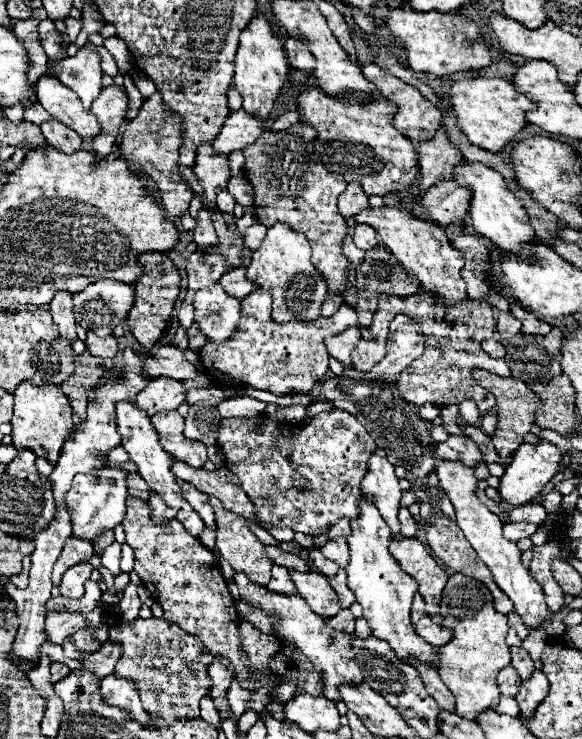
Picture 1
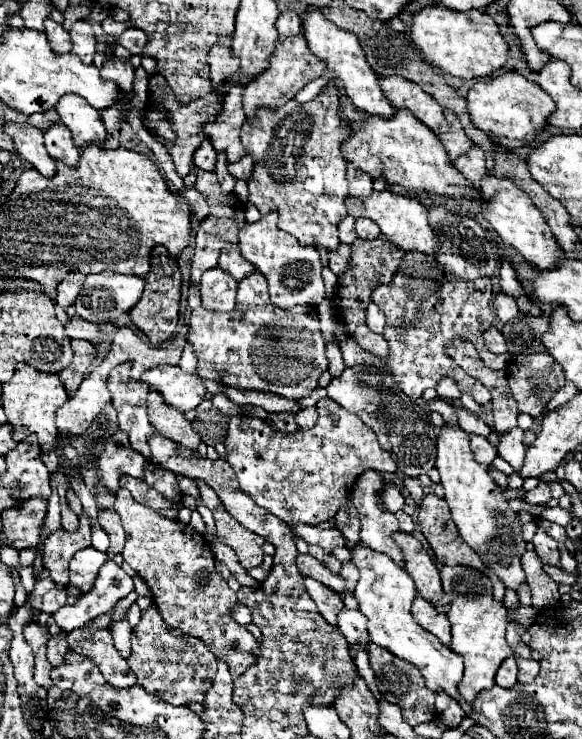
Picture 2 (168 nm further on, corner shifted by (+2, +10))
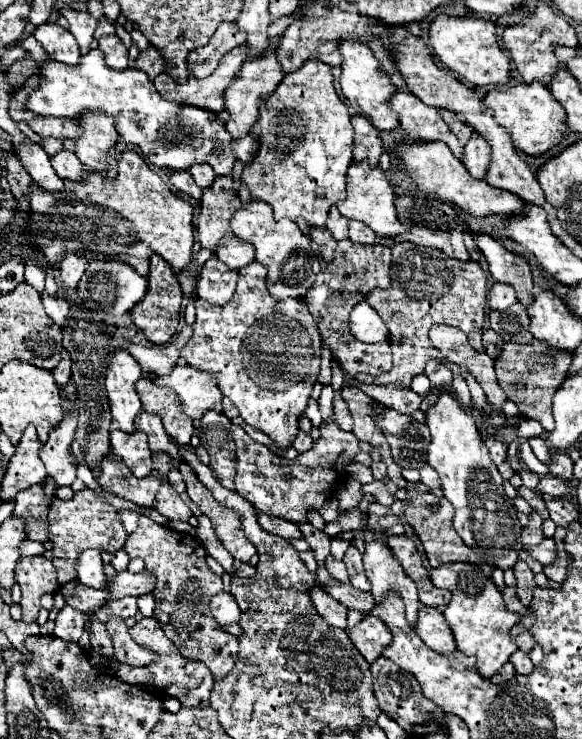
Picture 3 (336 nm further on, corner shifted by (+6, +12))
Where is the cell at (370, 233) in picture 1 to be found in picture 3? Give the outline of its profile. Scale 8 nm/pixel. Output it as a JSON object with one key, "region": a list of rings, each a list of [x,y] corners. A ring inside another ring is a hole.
{"region":[[[350,220],[348,230],[350,230],[350,236],[348,236],[348,238],[350,238],[354,244],[376,244],[376,234],[374,234],[366,224]]]}

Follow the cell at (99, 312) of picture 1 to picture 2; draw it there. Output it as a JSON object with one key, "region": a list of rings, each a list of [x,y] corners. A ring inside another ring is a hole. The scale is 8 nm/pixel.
{"region":[[[116,272],[92,274],[74,302],[76,314],[96,324],[112,322],[140,300],[142,288],[144,278],[140,276],[122,276]]]}

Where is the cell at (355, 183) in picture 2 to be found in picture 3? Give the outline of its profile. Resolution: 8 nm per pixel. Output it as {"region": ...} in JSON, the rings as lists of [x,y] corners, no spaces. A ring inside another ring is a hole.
{"region":[[[352,116],[354,126],[354,160],[368,160],[370,166],[378,166],[378,158],[384,152],[380,132],[362,116]]]}

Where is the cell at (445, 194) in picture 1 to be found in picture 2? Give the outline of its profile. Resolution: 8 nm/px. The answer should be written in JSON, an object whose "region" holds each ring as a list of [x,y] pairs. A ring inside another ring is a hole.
{"region":[[[472,146],[466,154],[462,154],[454,164],[452,164],[476,190],[480,186],[482,174],[486,174],[484,166],[484,152],[478,146]]]}

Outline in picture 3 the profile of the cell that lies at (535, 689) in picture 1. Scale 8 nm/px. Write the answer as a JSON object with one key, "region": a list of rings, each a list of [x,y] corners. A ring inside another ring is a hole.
{"region":[[[516,650],[516,652],[510,656],[510,662],[514,664],[514,668],[516,668],[518,674],[530,674],[532,668],[534,668],[530,656],[528,656],[526,652],[522,652],[522,650]]]}

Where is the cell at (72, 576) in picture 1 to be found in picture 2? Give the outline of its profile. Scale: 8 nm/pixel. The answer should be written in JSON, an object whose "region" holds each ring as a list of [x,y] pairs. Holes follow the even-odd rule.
{"region":[[[92,546],[78,550],[70,560],[70,586],[78,586],[82,592],[90,592],[98,576],[98,570],[106,560],[108,554]]]}

